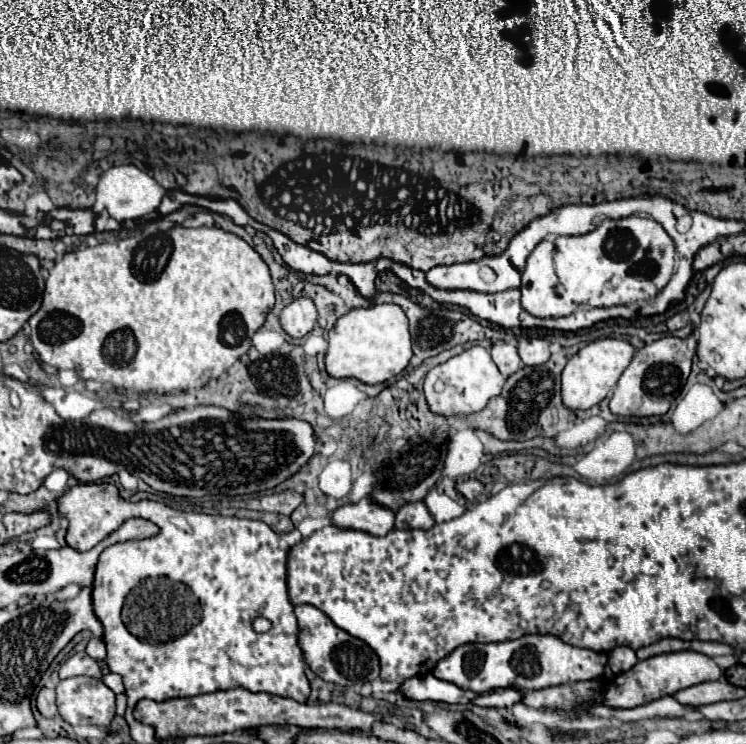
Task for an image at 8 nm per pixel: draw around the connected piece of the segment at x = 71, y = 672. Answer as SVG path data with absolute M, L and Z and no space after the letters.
M85 652L73 654L67 658L67 662L59 668L59 678L71 678L71 676L91 676L91 678L101 678L103 670L97 660L87 656Z

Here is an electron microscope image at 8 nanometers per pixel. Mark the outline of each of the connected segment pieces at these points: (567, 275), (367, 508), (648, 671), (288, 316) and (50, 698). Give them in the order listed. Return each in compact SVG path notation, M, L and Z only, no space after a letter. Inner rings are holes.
M651 218L605 220L585 236L545 238L527 258L521 278L521 306L537 318L563 318L579 306L629 306L653 300L671 280L675 242Z
M361 500L337 508L333 512L333 522L341 528L353 528L369 532L373 536L385 536L393 529L395 514L387 506L381 506L371 500Z
M681 650L681 652L669 652L669 654L659 654L659 656L651 656L647 660L637 662L637 666L633 666L633 670L621 674L617 678L617 684L613 684L607 694L605 694L605 702L609 706L615 708L635 708L641 706L645 702L663 698L663 696L671 696L677 690L701 684L701 682L713 682L713 680L721 680L725 676L725 670L719 668L709 656L695 652L695 650Z
M297 298L281 312L281 328L291 338L303 338L307 336L317 324L317 310L313 300L309 298Z
M43 688L35 700L37 710L41 712L41 716L45 718L53 718L57 714L57 706L55 706L55 690Z

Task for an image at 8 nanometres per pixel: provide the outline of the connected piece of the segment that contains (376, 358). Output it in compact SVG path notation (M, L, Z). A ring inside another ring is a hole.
M373 304L369 308L355 308L335 322L329 330L325 368L331 378L355 378L367 386L375 386L399 376L407 368L411 356L405 312L395 304Z

